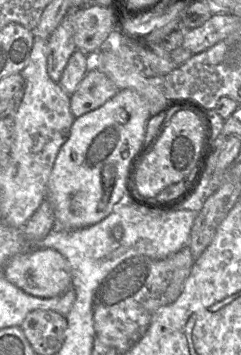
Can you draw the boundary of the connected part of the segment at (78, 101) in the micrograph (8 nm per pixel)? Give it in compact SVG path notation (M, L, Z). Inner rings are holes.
M91 67L76 91L70 95L70 109L75 118L93 111L119 92L118 87L98 67Z

